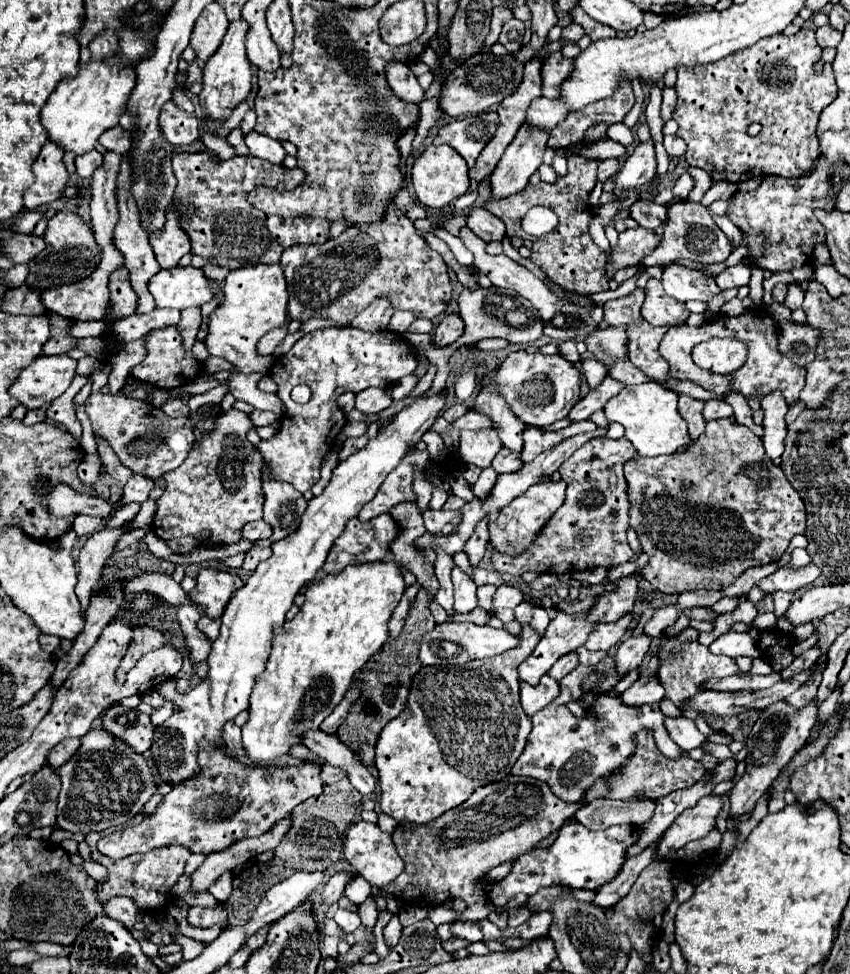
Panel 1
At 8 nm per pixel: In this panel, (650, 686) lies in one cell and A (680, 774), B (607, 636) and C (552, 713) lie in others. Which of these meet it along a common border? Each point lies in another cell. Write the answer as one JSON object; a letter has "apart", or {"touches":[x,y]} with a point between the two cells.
{"A":"apart","B":"apart","C":{"touches":[635,705]}}

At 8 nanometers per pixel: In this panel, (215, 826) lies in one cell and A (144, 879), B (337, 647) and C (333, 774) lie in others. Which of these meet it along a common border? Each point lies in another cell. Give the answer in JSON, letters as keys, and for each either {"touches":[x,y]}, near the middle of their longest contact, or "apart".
{"A":{"touches":[140,852]},"B":{"touches":[263,766]},"C":{"touches":[320,777]}}

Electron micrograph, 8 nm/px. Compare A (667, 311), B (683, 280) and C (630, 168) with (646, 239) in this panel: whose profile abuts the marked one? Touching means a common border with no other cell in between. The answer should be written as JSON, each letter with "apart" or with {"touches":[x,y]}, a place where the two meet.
{"A":"apart","B":"apart","C":"apart"}

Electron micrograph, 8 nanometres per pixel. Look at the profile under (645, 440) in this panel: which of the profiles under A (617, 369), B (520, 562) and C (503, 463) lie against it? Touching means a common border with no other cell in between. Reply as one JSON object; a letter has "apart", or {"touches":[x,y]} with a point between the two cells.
{"A":{"touches":[636,384]},"B":{"touches":[631,443]},"C":"apart"}

